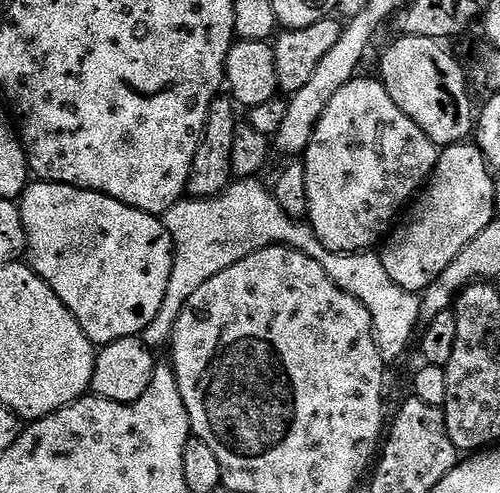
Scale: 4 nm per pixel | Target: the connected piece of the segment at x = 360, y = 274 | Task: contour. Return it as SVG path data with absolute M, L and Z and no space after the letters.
M258 178L235 179L219 195L208 199L184 197L163 212L163 224L175 246L175 260L173 273L169 277L169 289L165 289L165 301L161 301L157 317L149 321L141 336L144 345L155 349L158 348L159 339L170 340L173 325L177 325L177 317L181 317L181 309L185 309L189 297L193 297L193 293L197 293L197 289L201 289L209 277L217 277L217 273L229 269L229 265L249 257L254 251L284 246L313 257L313 261L317 261L317 265L329 273L331 280L342 291L357 297L357 301L369 309L371 329L384 364L397 362L416 338L421 323L420 296L414 291L401 289L401 285L397 285L393 277L385 273L385 265L378 254L325 249L325 245L321 245L315 236L310 222L289 217L285 209L277 205L272 188L259 182L263 181Z

